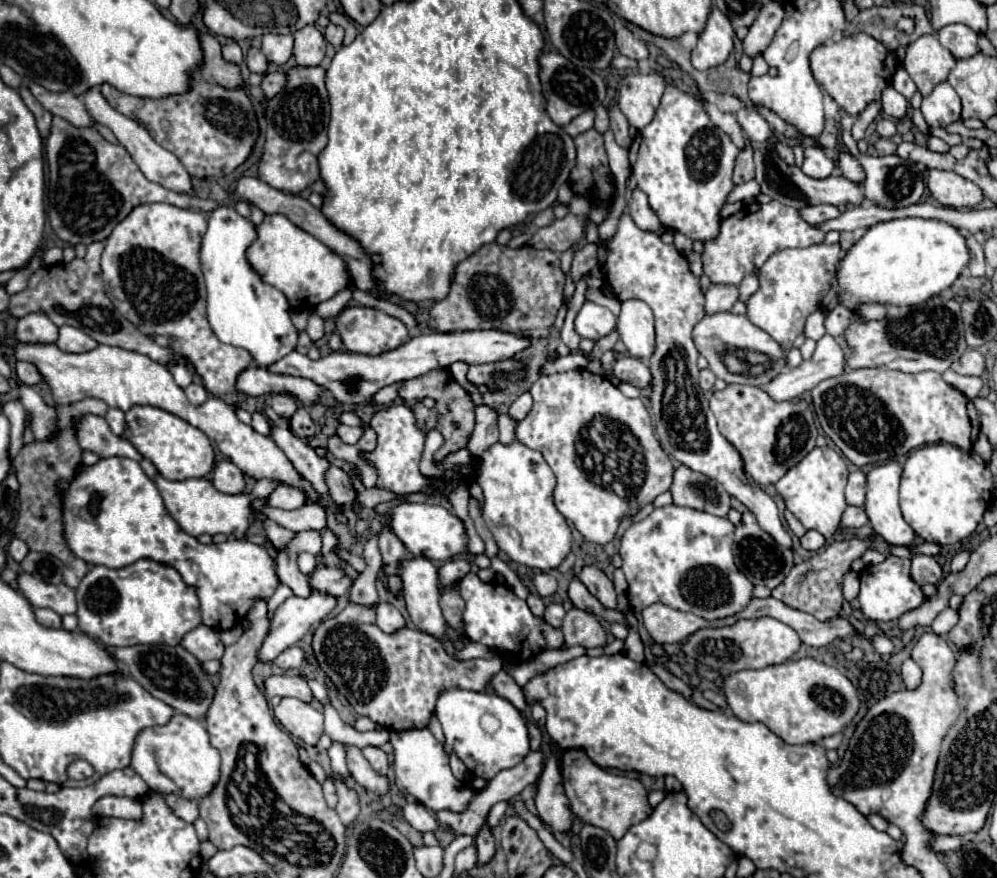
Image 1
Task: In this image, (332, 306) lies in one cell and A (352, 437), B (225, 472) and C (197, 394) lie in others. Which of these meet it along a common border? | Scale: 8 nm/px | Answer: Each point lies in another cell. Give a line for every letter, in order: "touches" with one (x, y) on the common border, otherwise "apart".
A: apart
B: apart
C: apart

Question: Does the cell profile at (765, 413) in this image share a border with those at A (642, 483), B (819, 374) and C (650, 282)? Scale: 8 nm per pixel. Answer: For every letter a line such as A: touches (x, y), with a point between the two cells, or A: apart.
A: apart
B: touches (782, 400)
C: touches (727, 439)

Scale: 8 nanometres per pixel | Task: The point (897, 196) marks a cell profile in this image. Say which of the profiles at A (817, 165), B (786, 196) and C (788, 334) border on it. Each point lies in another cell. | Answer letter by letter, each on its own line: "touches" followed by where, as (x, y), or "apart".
A: apart
B: touches (862, 191)
C: apart

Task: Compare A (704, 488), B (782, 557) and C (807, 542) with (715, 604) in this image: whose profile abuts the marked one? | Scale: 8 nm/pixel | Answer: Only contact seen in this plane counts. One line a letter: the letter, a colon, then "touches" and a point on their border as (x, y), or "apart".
A: touches (699, 510)
B: touches (734, 559)
C: apart

